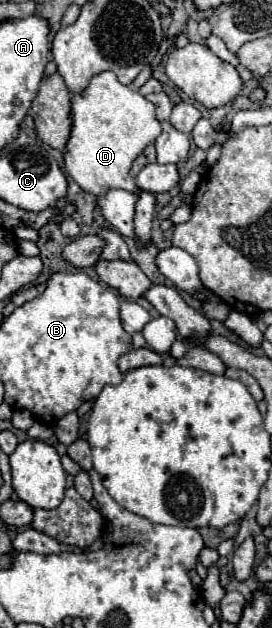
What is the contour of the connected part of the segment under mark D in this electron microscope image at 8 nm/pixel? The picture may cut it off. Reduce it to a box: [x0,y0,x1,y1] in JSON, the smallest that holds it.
[64,72,162,196]

